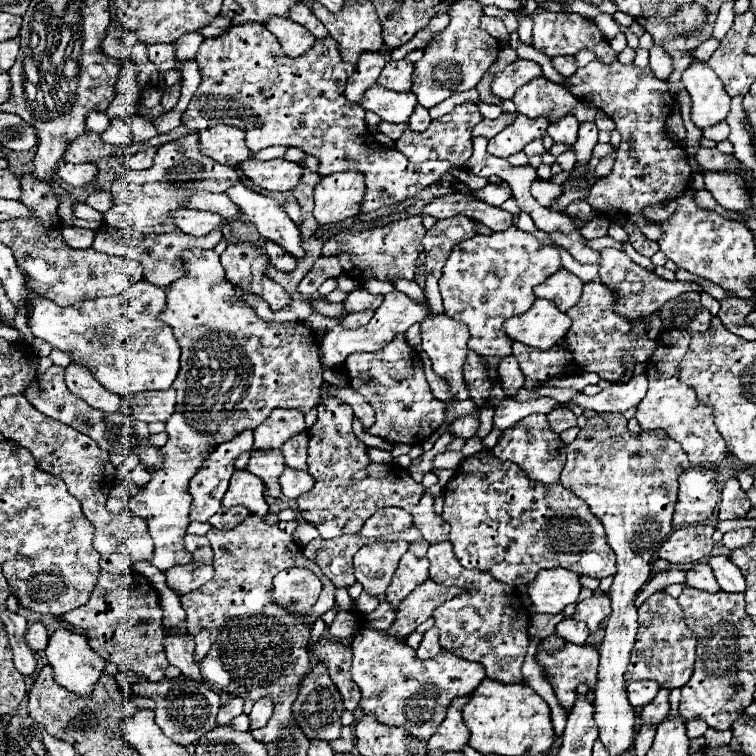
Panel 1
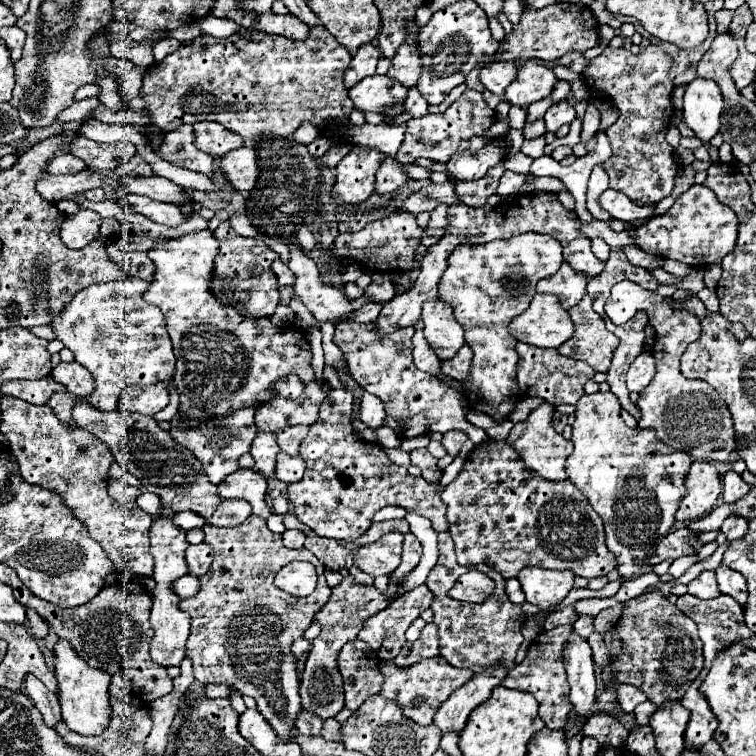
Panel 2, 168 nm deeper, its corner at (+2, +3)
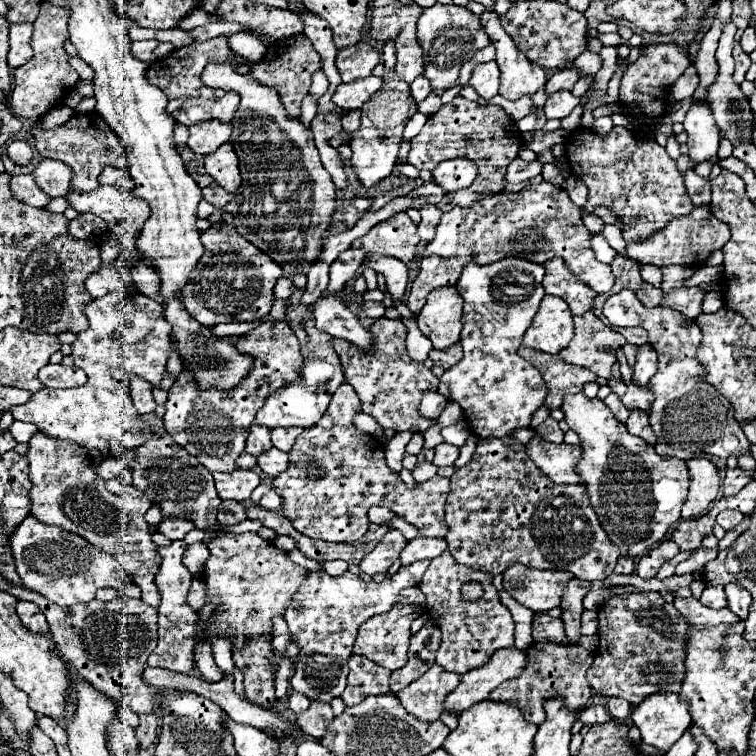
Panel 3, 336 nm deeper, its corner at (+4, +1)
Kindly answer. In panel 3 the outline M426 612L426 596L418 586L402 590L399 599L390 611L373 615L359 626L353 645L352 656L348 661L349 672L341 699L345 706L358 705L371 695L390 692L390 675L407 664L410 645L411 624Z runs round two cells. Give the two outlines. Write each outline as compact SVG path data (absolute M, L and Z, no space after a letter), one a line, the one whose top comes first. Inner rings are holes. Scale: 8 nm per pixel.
M418 586L402 590L399 599L390 611L373 615L359 626L358 634L353 645L352 655L361 655L373 663L387 669L397 671L407 664L410 645L411 624L426 612L426 596Z
M352 655L348 666L345 690L340 696L345 706L358 705L366 697L390 692L391 671L361 655Z

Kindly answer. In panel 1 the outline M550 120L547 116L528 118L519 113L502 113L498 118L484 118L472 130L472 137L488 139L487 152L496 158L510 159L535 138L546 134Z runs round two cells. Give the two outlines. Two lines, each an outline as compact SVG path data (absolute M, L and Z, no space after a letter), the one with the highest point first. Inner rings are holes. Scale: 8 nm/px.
M502 113L498 118L487 119L484 118L481 122L478 122L472 130L472 137L484 136L484 138L494 138L496 134L505 130L506 126L509 126L514 122L516 113Z
M516 113L512 124L505 130L488 139L487 152L496 158L510 159L511 155L521 152L523 147L535 138L542 138L546 134L550 120L547 116L528 118Z

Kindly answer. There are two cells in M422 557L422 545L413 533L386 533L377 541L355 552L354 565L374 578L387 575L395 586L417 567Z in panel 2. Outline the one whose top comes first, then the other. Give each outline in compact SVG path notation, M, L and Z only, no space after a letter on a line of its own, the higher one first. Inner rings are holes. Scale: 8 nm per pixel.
M386 533L377 541L362 546L355 552L354 565L374 578L391 575L401 563L404 535Z
M413 533L404 535L402 547L401 563L391 575L388 575L389 580L395 583L395 586L401 586L401 582L417 567L422 557L422 545Z

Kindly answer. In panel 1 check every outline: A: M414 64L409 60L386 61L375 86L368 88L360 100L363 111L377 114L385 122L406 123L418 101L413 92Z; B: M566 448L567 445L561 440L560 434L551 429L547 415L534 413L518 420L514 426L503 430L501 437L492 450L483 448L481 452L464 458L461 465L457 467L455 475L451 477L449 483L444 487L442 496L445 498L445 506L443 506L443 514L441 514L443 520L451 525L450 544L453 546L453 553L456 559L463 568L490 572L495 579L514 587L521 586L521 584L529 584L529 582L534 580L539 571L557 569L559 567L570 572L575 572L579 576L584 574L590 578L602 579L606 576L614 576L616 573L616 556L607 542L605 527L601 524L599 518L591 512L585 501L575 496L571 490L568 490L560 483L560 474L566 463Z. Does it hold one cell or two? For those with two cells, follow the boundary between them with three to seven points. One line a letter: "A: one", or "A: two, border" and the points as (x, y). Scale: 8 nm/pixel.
A: two, border (376, 84), (378, 83), (396, 91), (409, 91)
B: two, border (492, 450), (496, 457), (503, 461), (513, 462), (535, 481), (559, 483)

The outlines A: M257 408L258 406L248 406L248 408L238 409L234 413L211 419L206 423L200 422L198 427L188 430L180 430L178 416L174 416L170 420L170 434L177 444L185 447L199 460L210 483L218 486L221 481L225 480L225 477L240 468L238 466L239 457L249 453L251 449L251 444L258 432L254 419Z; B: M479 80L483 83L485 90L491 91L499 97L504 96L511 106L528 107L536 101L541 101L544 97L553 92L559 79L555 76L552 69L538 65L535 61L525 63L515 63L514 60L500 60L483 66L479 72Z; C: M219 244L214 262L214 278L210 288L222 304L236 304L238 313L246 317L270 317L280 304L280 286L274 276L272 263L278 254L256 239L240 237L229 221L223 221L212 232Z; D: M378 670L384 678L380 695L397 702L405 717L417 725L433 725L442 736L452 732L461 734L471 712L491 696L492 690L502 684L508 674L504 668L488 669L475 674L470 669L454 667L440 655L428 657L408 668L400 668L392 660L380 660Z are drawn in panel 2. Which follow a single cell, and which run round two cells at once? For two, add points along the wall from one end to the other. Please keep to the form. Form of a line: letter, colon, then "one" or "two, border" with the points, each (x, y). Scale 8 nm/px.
A: one
B: two, border (517, 63), (516, 76), (504, 89), (504, 95)
C: one
D: two, border (475, 675), (457, 688), (436, 709), (432, 718), (432, 724)

